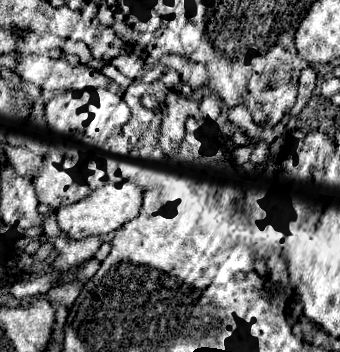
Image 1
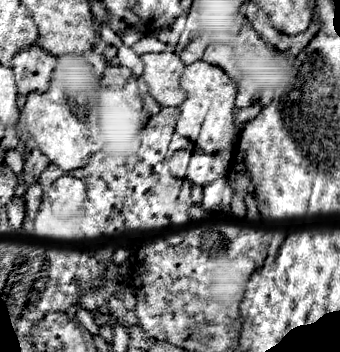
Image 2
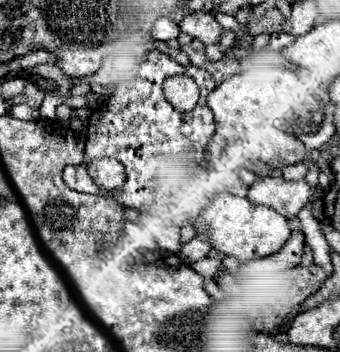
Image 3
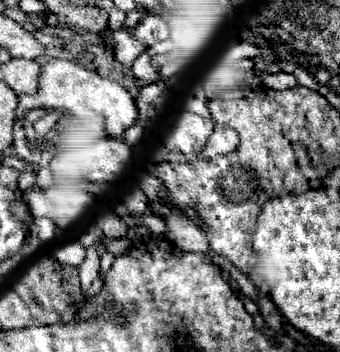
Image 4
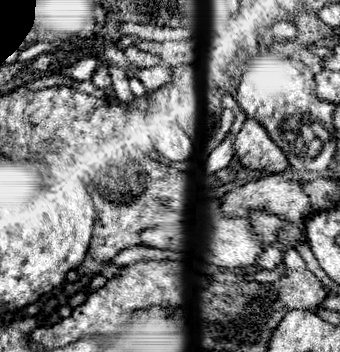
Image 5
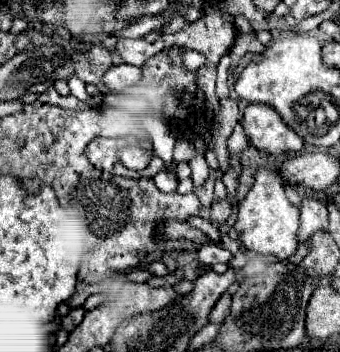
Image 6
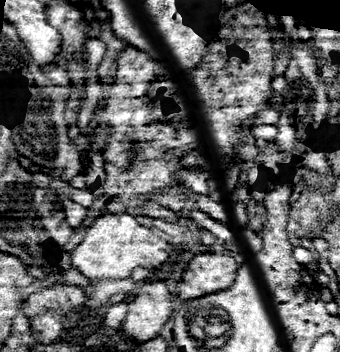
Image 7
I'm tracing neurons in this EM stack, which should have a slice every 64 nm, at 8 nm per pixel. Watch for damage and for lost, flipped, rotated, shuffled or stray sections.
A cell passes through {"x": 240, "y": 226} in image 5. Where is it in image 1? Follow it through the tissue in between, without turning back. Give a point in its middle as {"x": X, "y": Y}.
{"x": 114, "y": 204}

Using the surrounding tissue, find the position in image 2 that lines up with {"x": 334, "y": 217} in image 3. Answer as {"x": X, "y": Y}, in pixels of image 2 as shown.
{"x": 167, "y": 21}

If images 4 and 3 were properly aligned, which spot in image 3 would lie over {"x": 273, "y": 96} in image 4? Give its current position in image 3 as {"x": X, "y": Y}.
{"x": 29, "y": 129}

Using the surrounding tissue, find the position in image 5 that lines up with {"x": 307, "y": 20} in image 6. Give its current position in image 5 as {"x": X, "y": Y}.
{"x": 307, "y": 42}

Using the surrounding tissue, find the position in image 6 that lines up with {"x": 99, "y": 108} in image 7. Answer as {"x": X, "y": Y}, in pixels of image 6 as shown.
{"x": 141, "y": 276}

